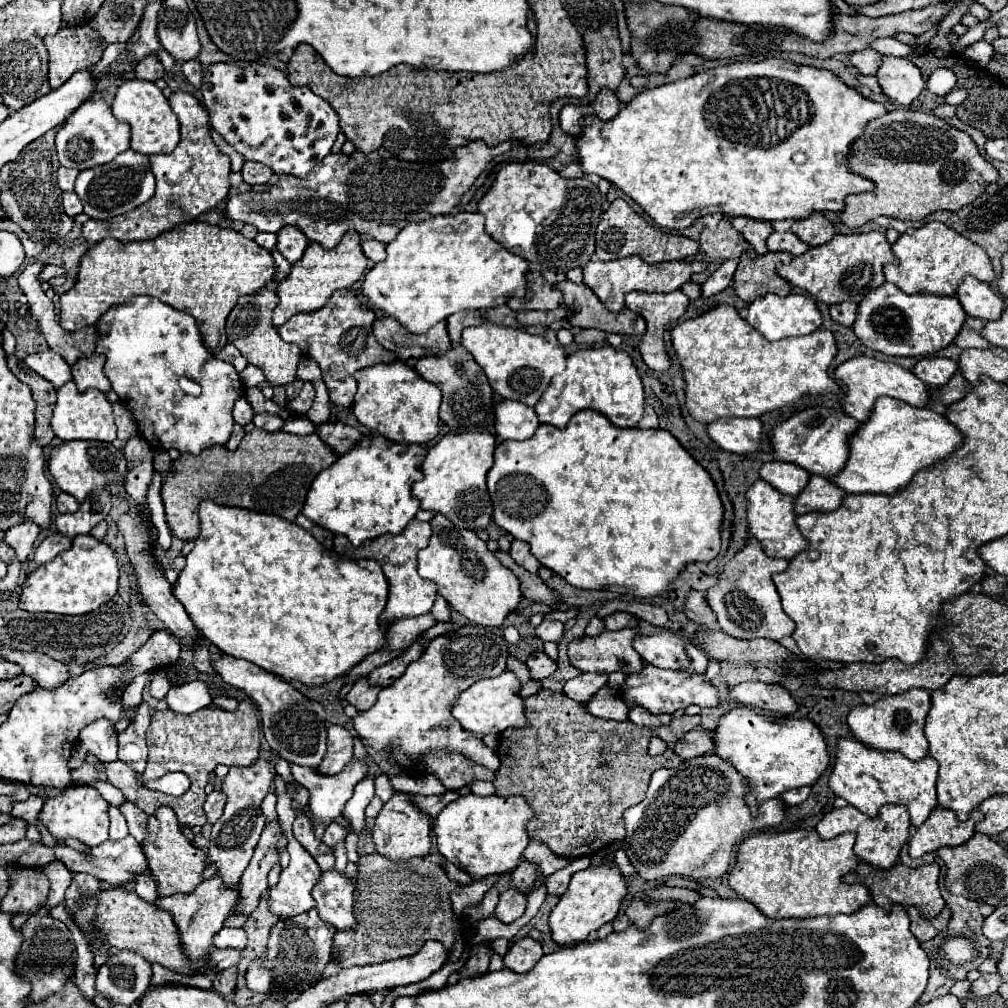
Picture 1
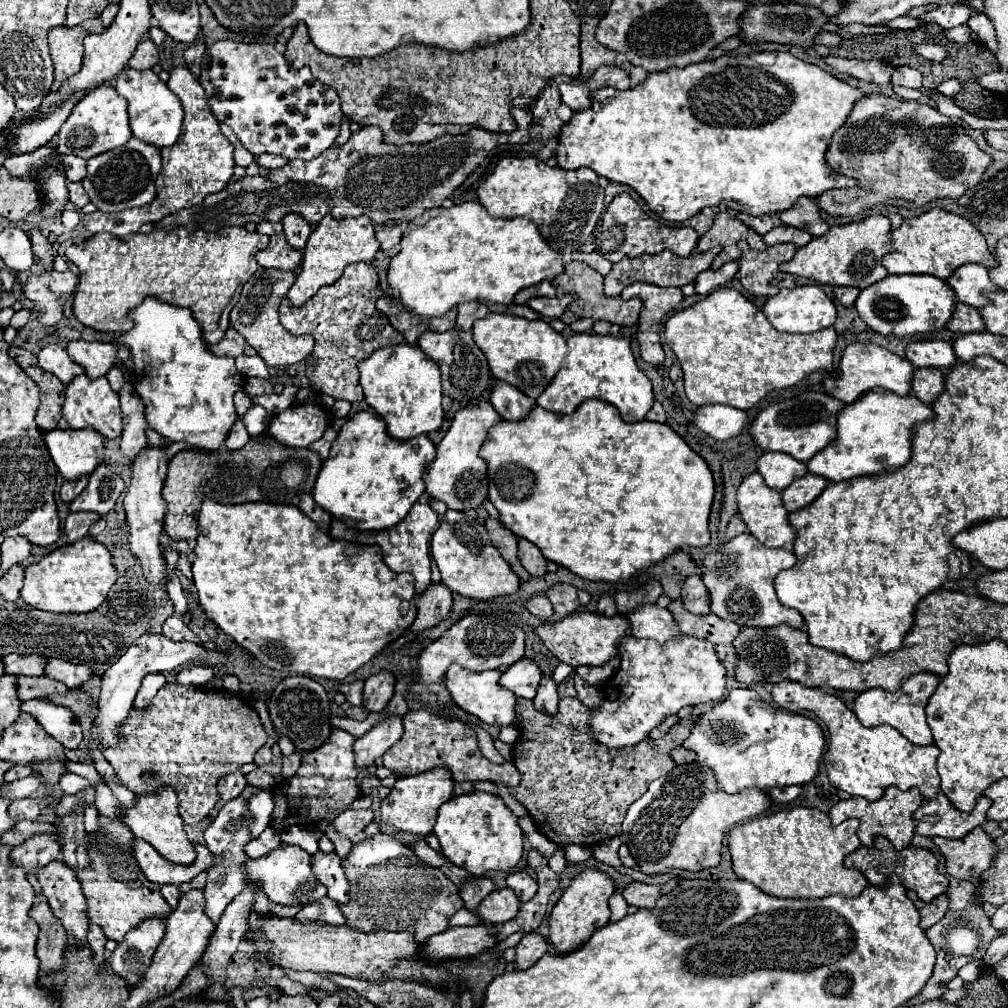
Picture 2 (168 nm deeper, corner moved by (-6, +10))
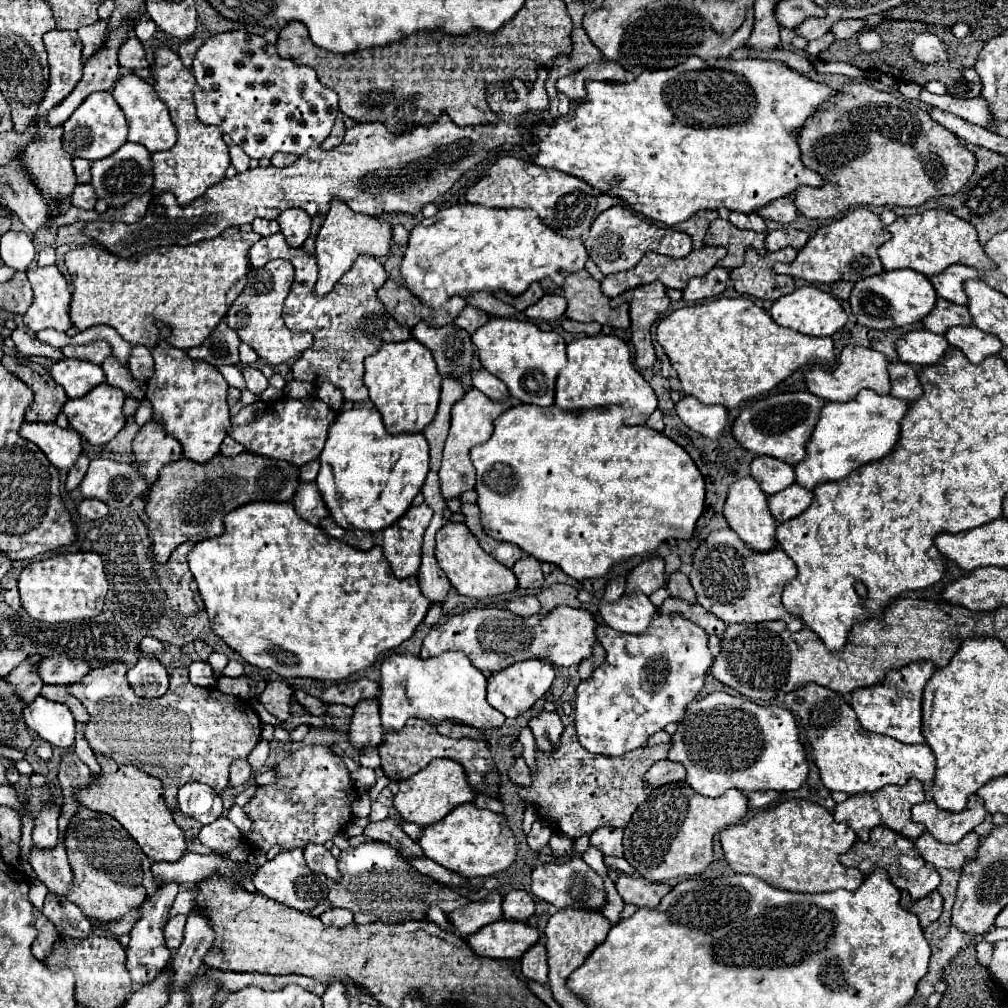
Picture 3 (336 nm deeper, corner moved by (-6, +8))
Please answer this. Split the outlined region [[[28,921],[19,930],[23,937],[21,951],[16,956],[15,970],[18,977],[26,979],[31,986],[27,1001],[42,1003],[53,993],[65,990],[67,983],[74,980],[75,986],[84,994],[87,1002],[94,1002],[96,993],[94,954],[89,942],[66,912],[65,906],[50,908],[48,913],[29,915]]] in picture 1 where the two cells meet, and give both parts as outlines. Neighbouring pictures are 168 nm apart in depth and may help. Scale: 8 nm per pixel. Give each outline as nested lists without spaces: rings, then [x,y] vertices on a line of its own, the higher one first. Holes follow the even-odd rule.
[[[63,904],[50,908],[48,914],[52,915],[54,919],[65,923],[69,931],[71,931],[77,952],[74,969],[75,978],[73,980],[75,986],[78,986],[78,990],[84,994],[87,1002],[94,1002],[97,968],[94,966],[94,954],[90,951],[89,942],[87,942],[86,937],[82,934],[82,931],[78,929],[74,921],[72,921],[72,918],[69,917]]]
[[[38,912],[29,915],[27,920],[19,930],[23,942],[16,956],[15,970],[31,986],[27,1001],[42,1003],[53,993],[65,990],[67,983],[75,978],[76,945],[67,925],[52,915]]]

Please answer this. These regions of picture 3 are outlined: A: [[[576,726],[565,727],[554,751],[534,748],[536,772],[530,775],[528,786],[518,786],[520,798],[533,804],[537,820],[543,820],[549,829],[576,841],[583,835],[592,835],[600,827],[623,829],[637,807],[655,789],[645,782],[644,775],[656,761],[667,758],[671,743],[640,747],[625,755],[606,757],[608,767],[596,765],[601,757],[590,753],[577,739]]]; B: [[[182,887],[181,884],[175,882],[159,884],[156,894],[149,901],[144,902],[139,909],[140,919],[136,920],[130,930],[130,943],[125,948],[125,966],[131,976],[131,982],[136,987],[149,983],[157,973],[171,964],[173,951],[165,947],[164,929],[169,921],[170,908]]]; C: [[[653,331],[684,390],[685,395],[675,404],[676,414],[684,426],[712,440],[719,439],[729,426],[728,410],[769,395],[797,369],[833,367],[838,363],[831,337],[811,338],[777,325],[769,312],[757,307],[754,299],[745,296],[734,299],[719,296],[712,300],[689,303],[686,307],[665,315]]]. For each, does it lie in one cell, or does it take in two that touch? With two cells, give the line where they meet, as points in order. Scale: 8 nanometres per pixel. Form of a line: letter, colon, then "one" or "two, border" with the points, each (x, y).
A: one
B: one
C: two, border (685, 395), (695, 396), (705, 404), (719, 404), (728, 409)

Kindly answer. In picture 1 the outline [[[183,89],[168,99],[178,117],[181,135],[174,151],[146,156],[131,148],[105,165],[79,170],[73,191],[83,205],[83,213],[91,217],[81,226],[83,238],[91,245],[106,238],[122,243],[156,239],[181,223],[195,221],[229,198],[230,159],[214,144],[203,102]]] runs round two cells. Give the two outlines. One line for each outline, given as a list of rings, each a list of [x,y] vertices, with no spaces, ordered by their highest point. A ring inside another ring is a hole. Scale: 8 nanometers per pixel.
[[[184,88],[173,92],[168,101],[178,117],[180,142],[174,151],[149,156],[152,174],[155,177],[155,193],[148,202],[117,215],[112,219],[88,219],[82,225],[82,235],[91,245],[106,238],[126,242],[148,241],[171,231],[174,227],[195,221],[203,213],[226,203],[230,196],[231,162],[218,150],[210,135],[209,112],[194,93],[184,93]]]
[[[131,148],[105,165],[89,170],[79,170],[73,191],[83,205],[83,213],[91,219],[103,220],[123,215],[148,202],[148,199],[154,196],[155,186],[149,156],[142,155]]]

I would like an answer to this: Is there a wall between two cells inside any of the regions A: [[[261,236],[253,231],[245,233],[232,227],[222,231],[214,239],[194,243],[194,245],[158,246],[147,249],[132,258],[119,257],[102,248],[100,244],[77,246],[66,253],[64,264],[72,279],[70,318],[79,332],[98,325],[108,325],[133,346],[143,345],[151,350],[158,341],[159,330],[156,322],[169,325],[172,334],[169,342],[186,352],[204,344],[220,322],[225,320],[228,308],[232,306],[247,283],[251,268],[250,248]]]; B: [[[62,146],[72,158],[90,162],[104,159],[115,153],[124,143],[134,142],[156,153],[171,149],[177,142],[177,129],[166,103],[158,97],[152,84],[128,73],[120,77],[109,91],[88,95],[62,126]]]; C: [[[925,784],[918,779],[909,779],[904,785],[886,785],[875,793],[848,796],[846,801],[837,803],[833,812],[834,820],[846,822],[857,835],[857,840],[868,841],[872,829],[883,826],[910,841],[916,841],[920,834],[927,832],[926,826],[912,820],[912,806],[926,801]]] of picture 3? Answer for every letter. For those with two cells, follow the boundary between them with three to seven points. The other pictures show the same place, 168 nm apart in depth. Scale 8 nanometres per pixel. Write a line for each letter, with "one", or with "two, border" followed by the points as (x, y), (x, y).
A: one
B: two, border (111, 90), (111, 94), (126, 120), (128, 141)
C: one

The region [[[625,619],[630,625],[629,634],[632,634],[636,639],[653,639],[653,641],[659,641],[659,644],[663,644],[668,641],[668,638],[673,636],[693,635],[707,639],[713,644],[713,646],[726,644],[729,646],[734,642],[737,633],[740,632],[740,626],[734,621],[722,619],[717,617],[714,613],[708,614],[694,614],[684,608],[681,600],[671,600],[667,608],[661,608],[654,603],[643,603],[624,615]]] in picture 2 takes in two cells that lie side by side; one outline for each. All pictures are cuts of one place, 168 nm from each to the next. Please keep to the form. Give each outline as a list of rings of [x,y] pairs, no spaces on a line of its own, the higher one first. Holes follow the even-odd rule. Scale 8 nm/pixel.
[[[671,600],[667,609],[672,614],[677,628],[680,628],[681,634],[707,639],[713,646],[719,643],[729,646],[741,629],[734,621],[717,617],[712,612],[708,614],[691,613],[684,608],[681,600]]]
[[[643,603],[623,617],[630,625],[629,634],[636,639],[653,639],[663,644],[668,638],[681,636],[680,628],[668,609],[654,603]]]

